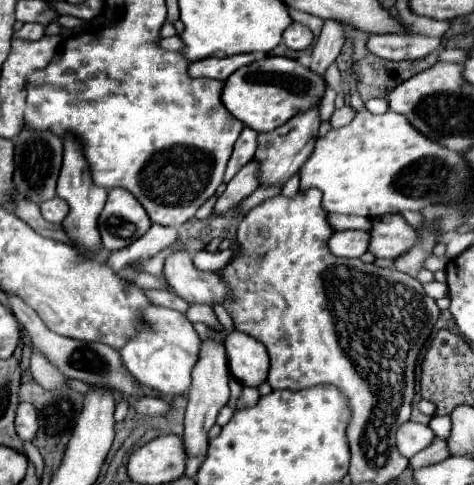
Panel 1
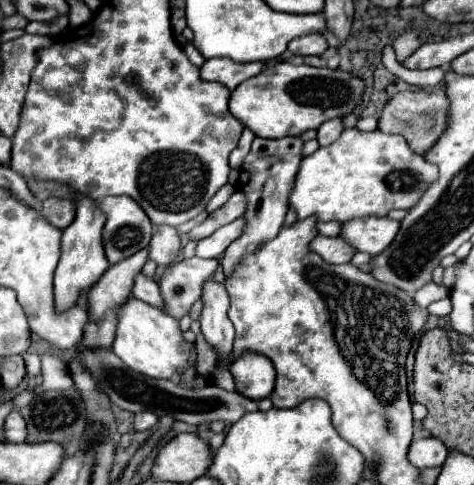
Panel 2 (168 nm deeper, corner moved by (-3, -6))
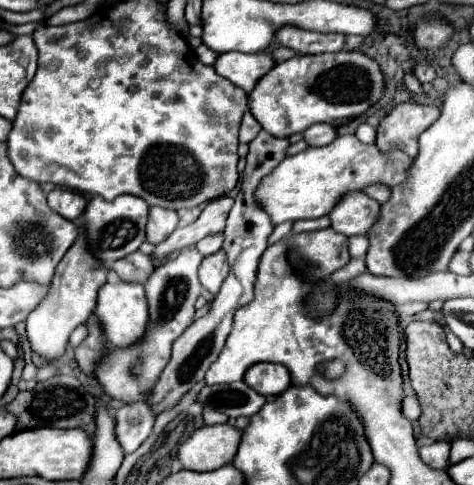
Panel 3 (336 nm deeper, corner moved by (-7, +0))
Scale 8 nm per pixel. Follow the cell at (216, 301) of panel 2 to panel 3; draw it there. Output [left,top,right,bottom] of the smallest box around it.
[199,251,227,295]

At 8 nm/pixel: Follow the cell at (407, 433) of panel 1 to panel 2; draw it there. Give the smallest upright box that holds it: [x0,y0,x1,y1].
[409,437,447,469]

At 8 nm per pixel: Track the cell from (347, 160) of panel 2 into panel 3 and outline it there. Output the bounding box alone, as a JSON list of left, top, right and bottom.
[255,135,413,223]

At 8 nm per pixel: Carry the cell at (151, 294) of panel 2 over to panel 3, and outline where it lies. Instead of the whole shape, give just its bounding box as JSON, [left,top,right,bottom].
[111,251,153,285]

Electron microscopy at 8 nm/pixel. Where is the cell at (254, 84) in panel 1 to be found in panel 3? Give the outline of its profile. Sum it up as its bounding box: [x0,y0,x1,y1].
[249,51,383,137]

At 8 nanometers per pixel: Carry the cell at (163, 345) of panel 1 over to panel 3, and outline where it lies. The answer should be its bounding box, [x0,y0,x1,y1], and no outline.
[95,283,149,349]

